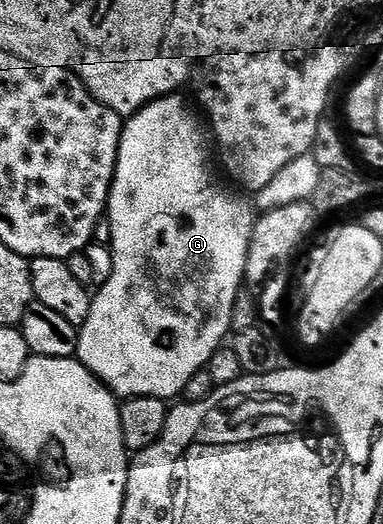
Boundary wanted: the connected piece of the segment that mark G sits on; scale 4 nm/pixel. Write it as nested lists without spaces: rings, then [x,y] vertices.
[[[179,96],[158,97],[155,101],[143,106],[138,113],[132,113],[130,117],[126,118],[119,144],[115,178],[111,184],[111,197],[107,201],[105,210],[106,220],[108,222],[111,220],[111,242],[109,242],[112,257],[111,273],[108,275],[107,281],[98,286],[99,294],[96,292],[92,296],[89,319],[85,319],[85,323],[79,329],[77,360],[119,399],[128,397],[175,399],[171,397],[177,396],[178,393],[182,394],[191,378],[198,372],[206,370],[211,356],[226,342],[223,340],[226,339],[227,332],[229,332],[228,337],[232,332],[234,303],[239,289],[244,288],[247,275],[247,252],[255,230],[256,210],[253,205],[253,210],[251,210],[251,205],[245,198],[230,193],[225,186],[215,182],[215,177],[211,174],[212,146],[209,144],[208,130],[205,128],[204,122],[203,125],[199,122],[198,115],[187,106],[186,99]]]

